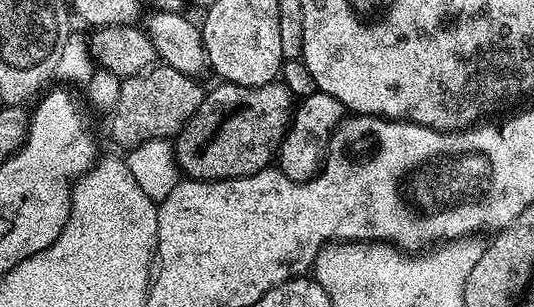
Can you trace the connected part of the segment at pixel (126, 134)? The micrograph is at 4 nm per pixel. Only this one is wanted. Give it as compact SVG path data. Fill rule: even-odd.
M154 65L138 75L123 78L118 84L118 100L110 119L110 135L123 149L139 147L153 139L177 136L200 109L204 87L192 75L185 75L165 65Z

